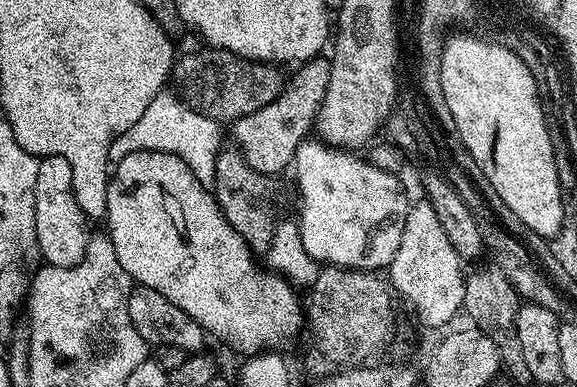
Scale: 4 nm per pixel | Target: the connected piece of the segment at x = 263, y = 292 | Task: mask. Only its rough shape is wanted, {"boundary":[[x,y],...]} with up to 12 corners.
{"boundary":[[128,154],[105,220],[119,266],[246,357],[303,332],[175,154]]}

